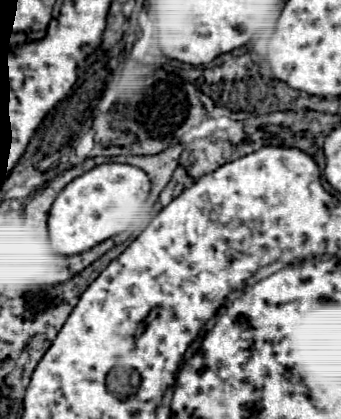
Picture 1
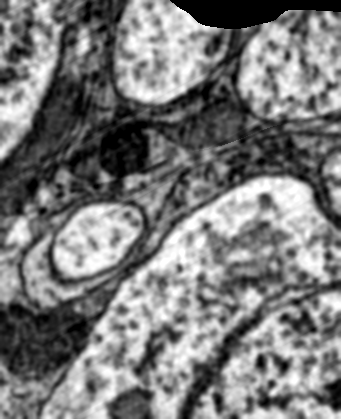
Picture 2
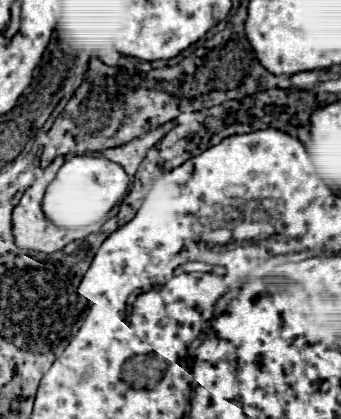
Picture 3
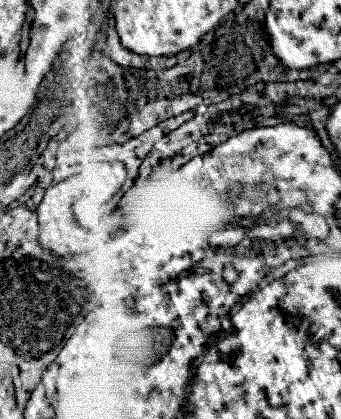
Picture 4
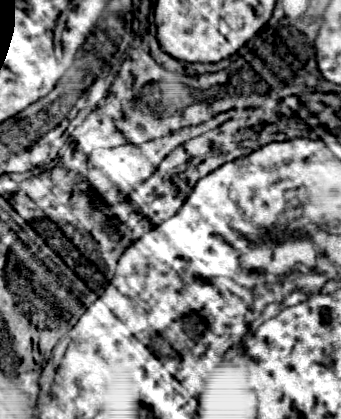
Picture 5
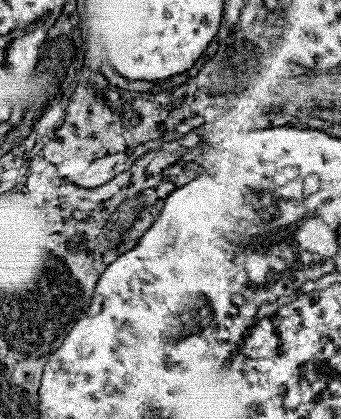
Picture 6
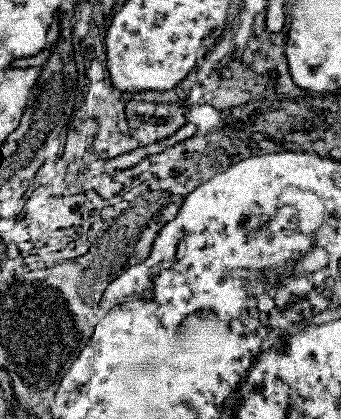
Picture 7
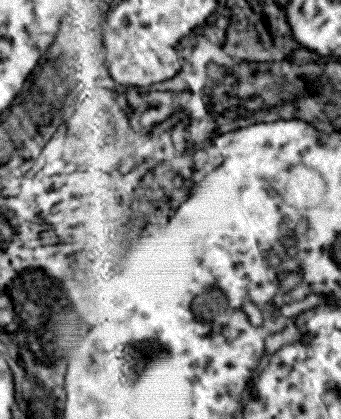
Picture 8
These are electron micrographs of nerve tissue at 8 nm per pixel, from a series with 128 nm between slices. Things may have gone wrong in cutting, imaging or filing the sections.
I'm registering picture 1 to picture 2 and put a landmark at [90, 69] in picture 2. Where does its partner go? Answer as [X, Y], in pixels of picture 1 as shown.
[133, 24]

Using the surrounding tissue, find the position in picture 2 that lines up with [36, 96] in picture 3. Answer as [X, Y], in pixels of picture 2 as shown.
[34, 142]

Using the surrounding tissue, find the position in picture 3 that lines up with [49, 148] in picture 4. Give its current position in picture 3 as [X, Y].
[39, 132]

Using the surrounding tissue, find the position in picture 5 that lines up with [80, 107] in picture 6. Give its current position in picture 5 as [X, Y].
[120, 85]

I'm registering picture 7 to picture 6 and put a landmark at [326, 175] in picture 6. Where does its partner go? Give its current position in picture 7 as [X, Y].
[323, 198]

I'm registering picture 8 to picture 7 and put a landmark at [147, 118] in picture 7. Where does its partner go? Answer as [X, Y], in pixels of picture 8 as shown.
[152, 106]

